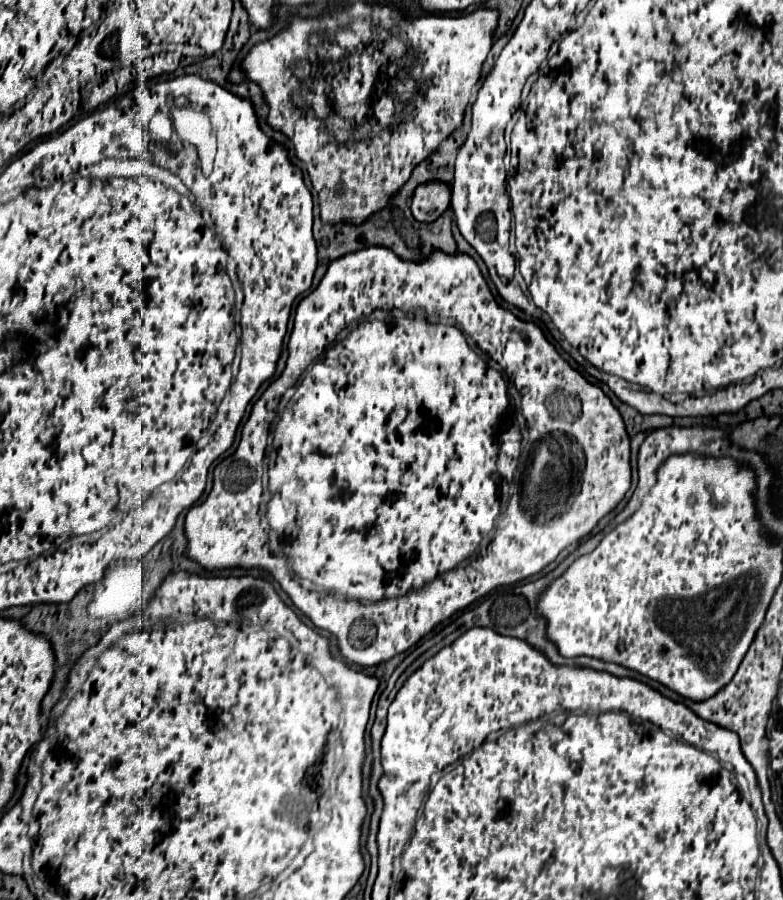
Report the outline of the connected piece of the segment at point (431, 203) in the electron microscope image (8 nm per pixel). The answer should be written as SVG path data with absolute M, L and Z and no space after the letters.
M427 182L415 190L411 200L411 214L423 224L435 222L451 202L451 188L443 182Z

